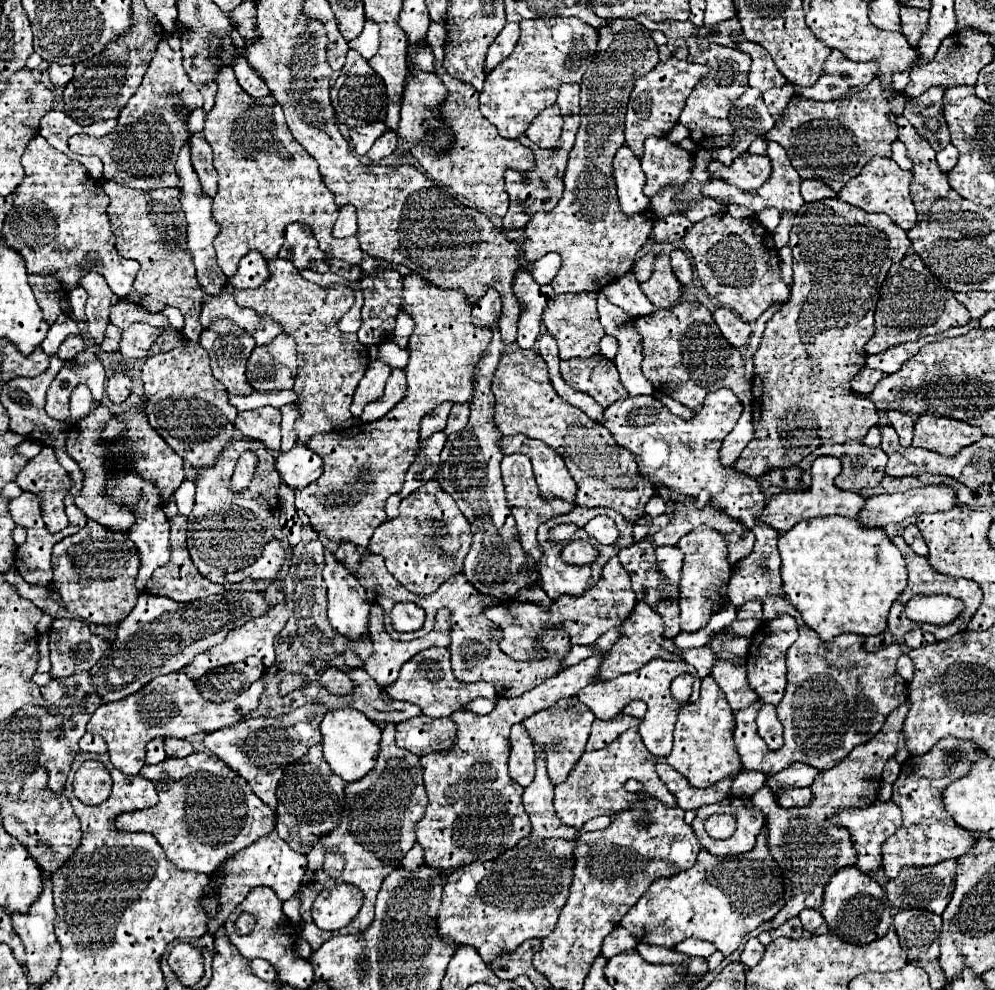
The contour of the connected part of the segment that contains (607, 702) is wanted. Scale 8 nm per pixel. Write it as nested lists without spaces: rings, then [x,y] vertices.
[[[652,659],[648,665],[644,665],[642,669],[634,671],[634,673],[624,673],[616,679],[608,679],[608,681],[596,681],[594,685],[584,687],[578,693],[578,699],[598,717],[598,719],[612,719],[616,713],[620,713],[632,699],[642,699],[648,705],[646,717],[640,723],[639,733],[641,735],[646,749],[650,753],[654,753],[656,757],[666,757],[672,751],[672,731],[674,731],[674,723],[676,723],[676,713],[678,713],[678,703],[672,699],[670,695],[670,683],[674,681],[674,677],[682,675],[682,673],[690,673],[694,677],[694,686],[690,702],[695,702],[699,698],[701,678],[697,675],[694,667],[686,667],[686,663],[668,663],[668,661],[660,661],[660,659]]]

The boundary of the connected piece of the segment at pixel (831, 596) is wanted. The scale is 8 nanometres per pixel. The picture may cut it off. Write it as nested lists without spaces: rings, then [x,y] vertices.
[[[818,517],[796,523],[778,539],[782,557],[782,583],[788,601],[800,611],[804,623],[812,627],[820,639],[828,641],[840,633],[878,635],[886,629],[888,609],[906,585],[906,565],[898,547],[888,539],[884,529],[868,529],[858,521],[844,517]]]

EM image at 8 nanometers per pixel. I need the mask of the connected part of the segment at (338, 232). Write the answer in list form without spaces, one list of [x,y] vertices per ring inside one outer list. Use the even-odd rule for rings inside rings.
[[[344,205],[344,207],[340,207],[338,213],[340,215],[338,215],[336,223],[334,223],[332,235],[334,237],[350,237],[350,235],[354,235],[358,231],[355,207],[353,205]]]

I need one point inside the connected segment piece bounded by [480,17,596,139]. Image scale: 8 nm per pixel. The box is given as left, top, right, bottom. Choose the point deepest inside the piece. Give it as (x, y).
(558, 50)

